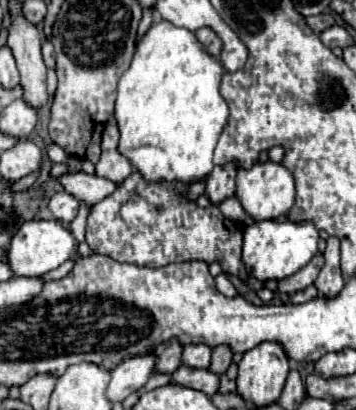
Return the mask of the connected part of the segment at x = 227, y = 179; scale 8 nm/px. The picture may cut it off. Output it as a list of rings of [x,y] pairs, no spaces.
[[[235,164],[213,168],[209,180],[205,180],[205,196],[209,198],[211,204],[217,206],[235,194],[235,174],[237,174]]]

